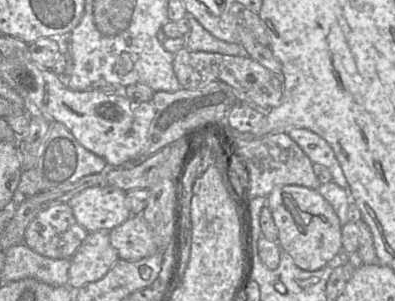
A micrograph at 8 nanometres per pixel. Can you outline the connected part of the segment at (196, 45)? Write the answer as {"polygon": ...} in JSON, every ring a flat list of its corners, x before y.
{"polygon":[[186,16,189,24,188,42,185,48,192,52,210,52,232,56,248,56,240,43,229,43,211,35,192,16]]}

